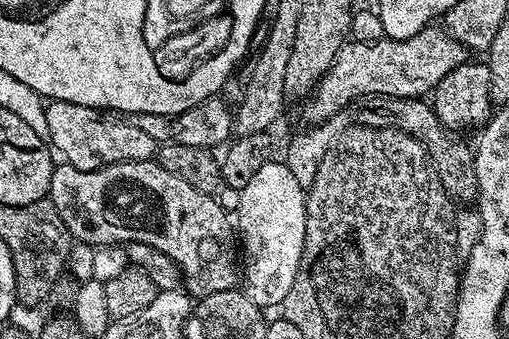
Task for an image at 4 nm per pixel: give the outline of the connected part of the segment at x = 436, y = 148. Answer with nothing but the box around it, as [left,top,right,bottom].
[353,95,478,205]

